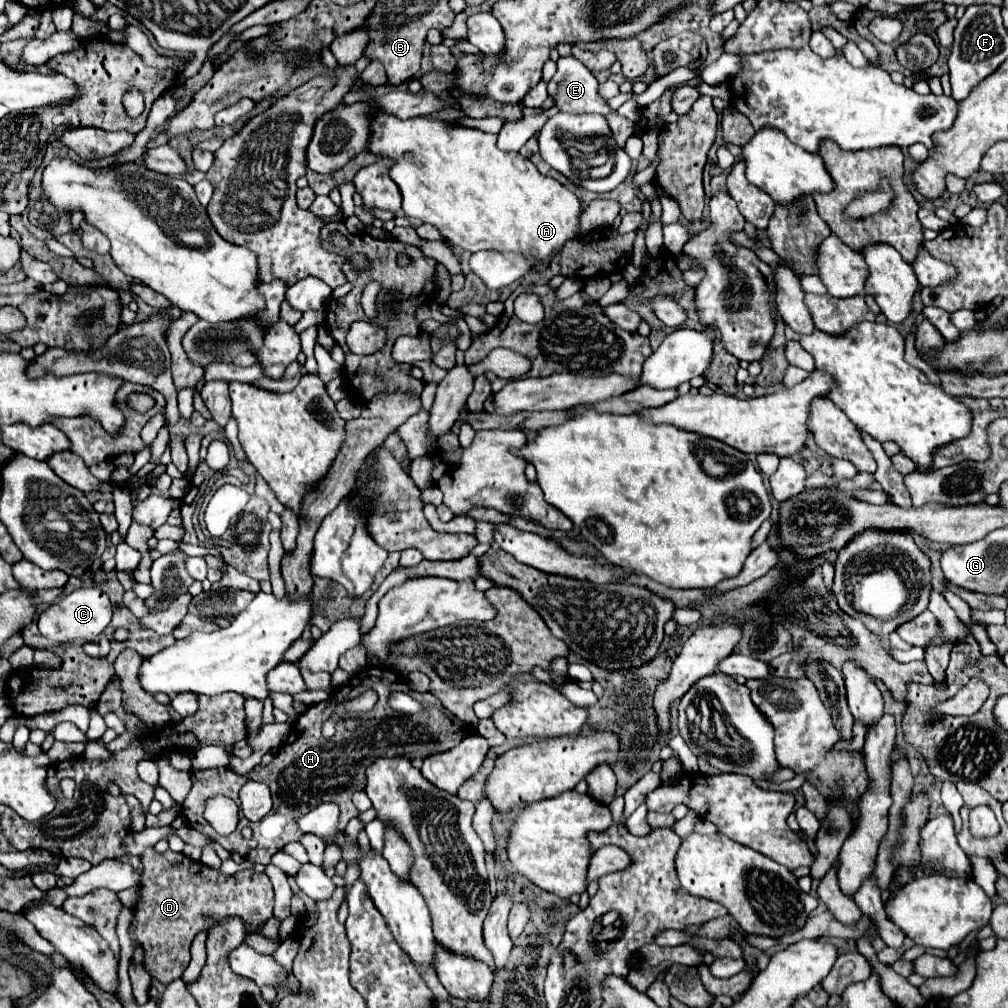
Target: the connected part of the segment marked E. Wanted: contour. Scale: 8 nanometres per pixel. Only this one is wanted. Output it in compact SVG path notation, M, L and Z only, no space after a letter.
M561 57L557 61L557 73L547 83L553 107L563 113L597 113L607 117L611 107L599 95L599 81L593 73L575 57Z

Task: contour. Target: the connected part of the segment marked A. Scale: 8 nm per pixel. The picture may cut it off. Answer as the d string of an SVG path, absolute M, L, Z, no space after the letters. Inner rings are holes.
M375 113L371 125L371 141L367 147L373 153L395 159L395 165L391 167L391 179L401 189L405 215L417 225L429 223L437 227L449 245L469 253L483 249L499 253L523 253L525 257L533 257L537 263L557 257L565 243L579 235L579 217L583 211L579 197L559 181L541 175L537 167L519 153L499 151L495 141L497 135L459 127L449 121L423 117L399 121L393 115ZM397 147L409 147L415 155L415 161L397 161Z

